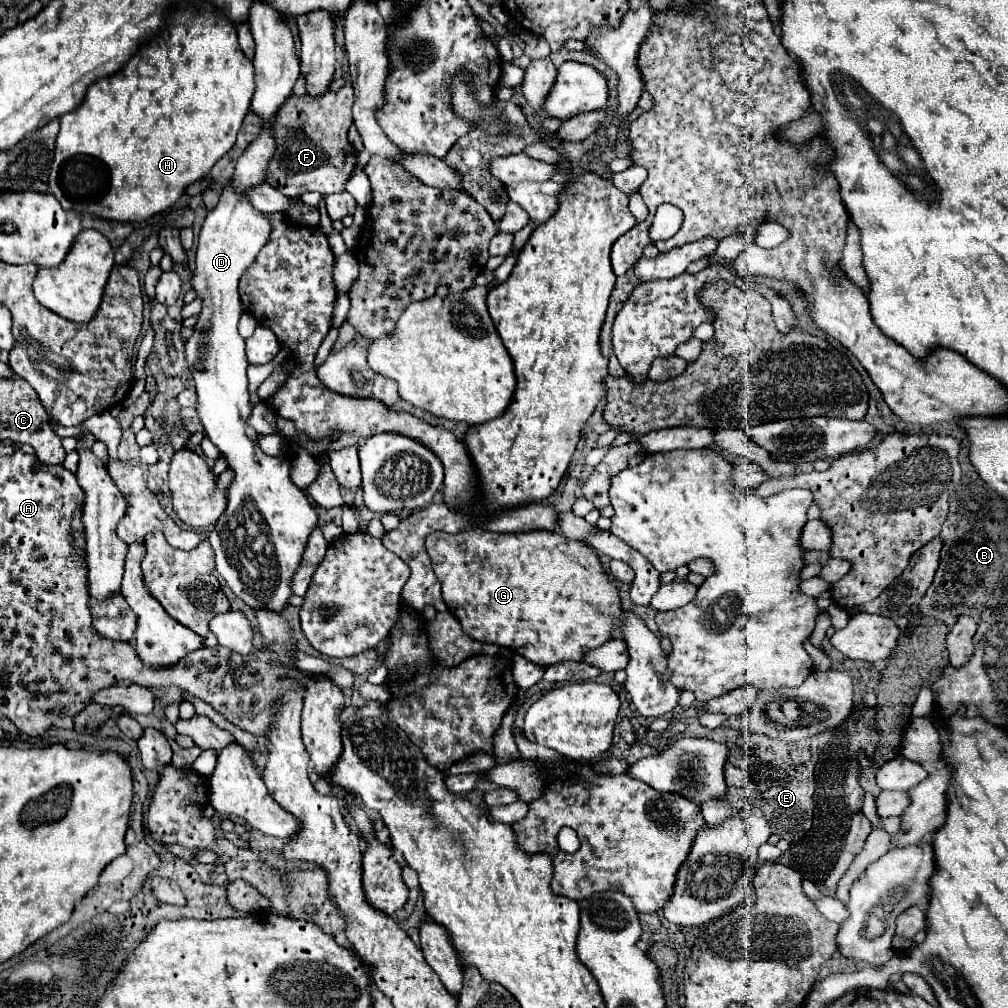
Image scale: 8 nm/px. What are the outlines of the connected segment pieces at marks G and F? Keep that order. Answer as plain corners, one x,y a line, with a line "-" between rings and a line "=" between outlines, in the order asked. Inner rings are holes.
474,527
456,535
444,531
430,533
426,549
442,585
444,603
474,641
506,647
540,667
548,667
560,661
582,661
584,651
612,639
618,613
622,613
620,591
608,579
596,551
580,541
566,539
558,531
492,533
=
348,61
342,63
346,87
340,91
328,91
324,97
290,97
278,113
274,125
276,133
276,157
270,161
266,181
286,197
300,197
306,191
318,191
322,195
344,193
356,167
356,149
348,141
348,129
352,127
352,83
348,77

